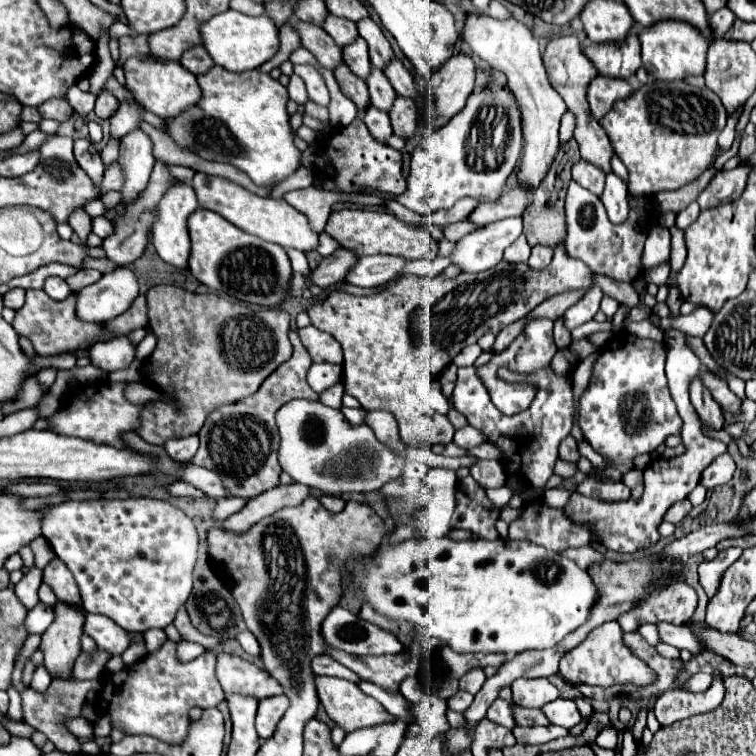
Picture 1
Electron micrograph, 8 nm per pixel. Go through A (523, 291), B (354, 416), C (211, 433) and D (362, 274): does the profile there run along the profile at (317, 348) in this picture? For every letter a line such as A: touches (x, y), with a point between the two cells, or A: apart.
A: touches (333, 337)
B: apart
C: touches (304, 347)
D: apart

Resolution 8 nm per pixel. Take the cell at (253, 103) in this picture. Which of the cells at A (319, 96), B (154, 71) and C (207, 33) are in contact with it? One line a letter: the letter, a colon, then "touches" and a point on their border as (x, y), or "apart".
A: apart
B: touches (190, 106)
C: touches (234, 71)

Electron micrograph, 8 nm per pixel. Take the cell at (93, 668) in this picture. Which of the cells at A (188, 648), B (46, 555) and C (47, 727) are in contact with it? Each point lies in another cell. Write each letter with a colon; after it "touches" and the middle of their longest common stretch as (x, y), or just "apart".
A: apart
B: apart
C: touches (85, 679)

